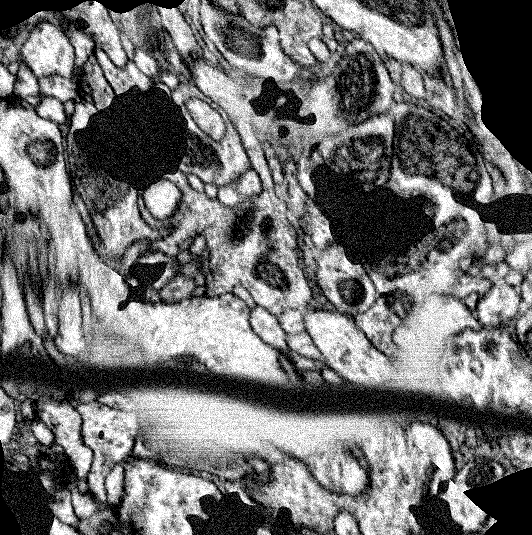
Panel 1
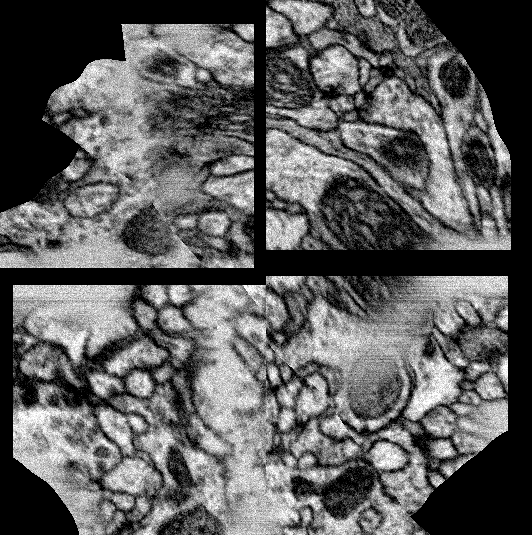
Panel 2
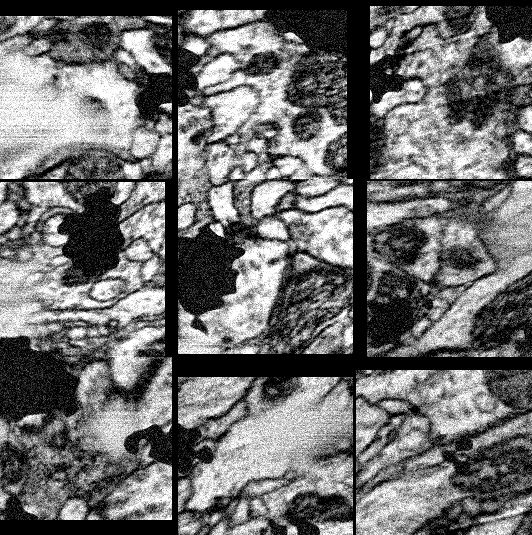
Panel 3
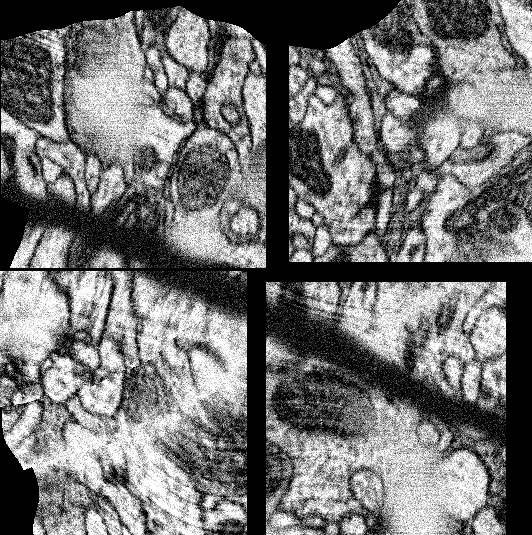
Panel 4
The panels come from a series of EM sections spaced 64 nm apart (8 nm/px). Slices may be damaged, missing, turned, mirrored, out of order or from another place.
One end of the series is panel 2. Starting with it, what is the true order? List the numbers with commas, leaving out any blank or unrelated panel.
2, 4, 3, 1

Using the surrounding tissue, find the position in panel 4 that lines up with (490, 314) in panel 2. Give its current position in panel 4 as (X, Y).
(76, 150)

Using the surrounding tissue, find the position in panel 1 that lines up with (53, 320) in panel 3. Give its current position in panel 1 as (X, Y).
(262, 152)

